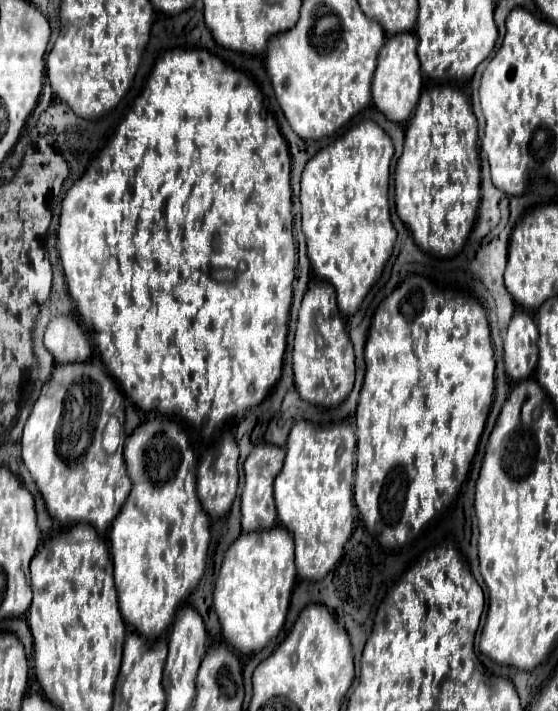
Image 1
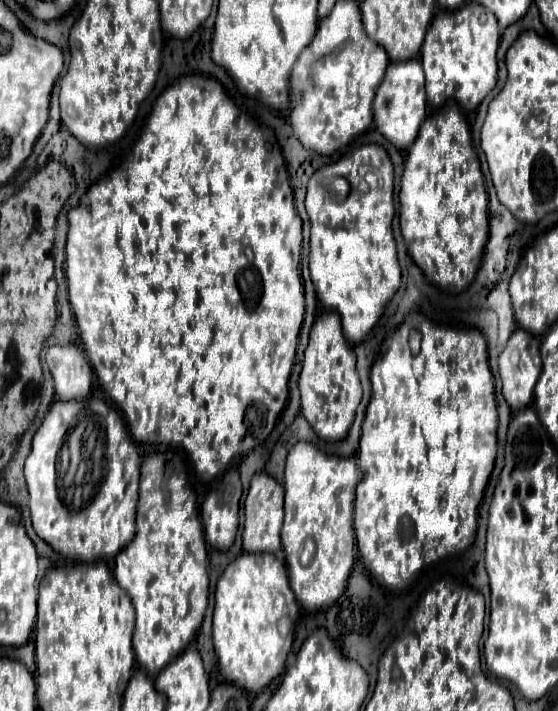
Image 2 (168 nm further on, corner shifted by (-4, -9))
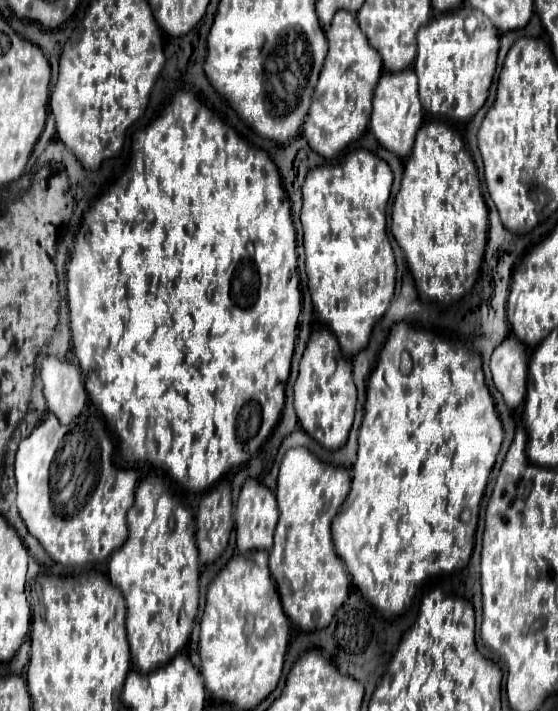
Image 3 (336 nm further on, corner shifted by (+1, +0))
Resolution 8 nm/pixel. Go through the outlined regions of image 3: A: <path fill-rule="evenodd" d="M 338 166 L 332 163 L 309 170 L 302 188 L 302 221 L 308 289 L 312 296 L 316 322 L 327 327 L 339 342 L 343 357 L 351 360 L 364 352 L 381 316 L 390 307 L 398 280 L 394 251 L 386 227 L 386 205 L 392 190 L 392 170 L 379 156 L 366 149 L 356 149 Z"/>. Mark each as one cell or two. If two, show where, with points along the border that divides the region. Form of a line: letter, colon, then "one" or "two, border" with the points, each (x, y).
A: one

